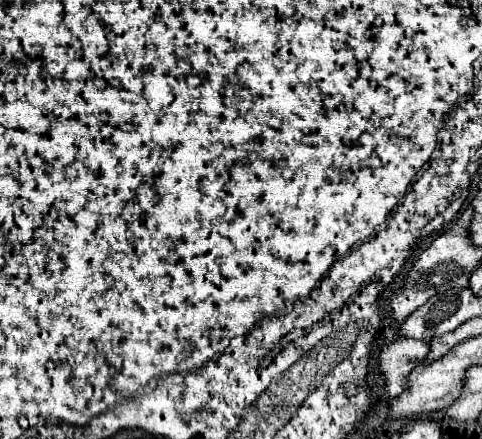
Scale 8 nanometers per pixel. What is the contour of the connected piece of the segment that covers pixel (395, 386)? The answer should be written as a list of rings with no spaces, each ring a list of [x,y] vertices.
[[[399,338],[381,350],[381,372],[387,378],[387,394],[397,398],[405,392],[411,370],[425,362],[429,344],[411,338]]]

